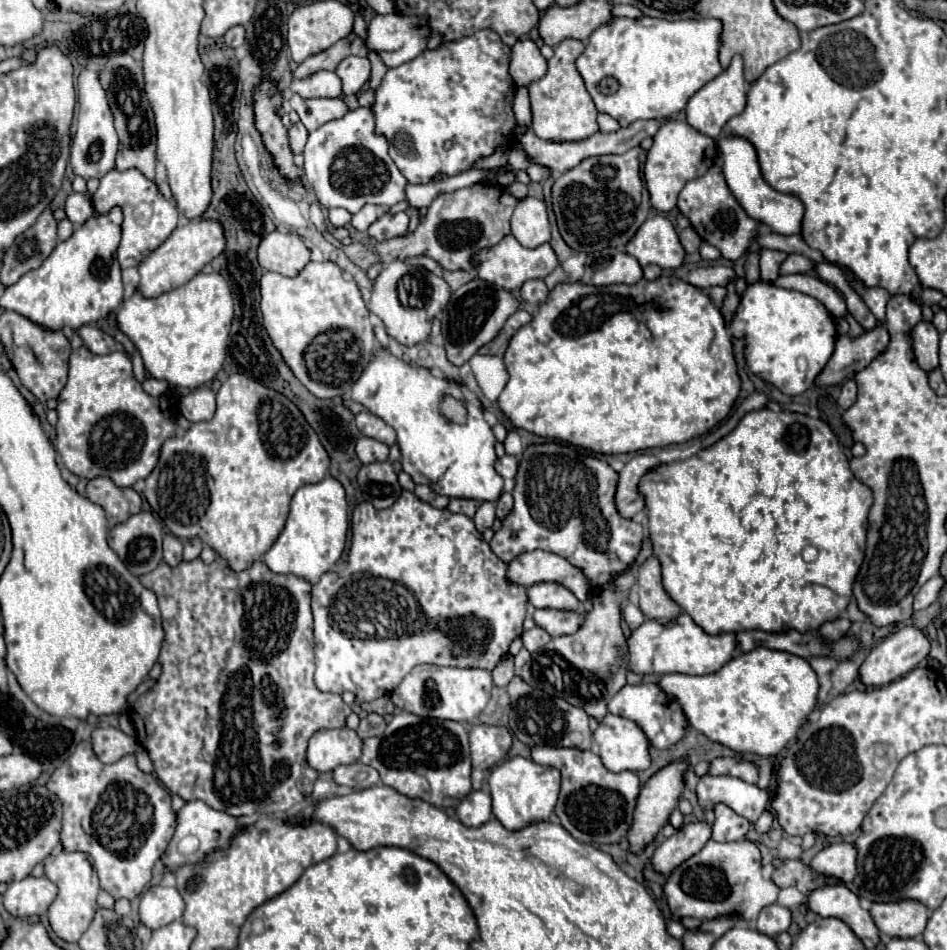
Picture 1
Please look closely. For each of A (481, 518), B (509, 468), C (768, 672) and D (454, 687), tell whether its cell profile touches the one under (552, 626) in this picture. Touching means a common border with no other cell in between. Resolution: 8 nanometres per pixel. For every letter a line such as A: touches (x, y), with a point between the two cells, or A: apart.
A: apart
B: apart
C: apart
D: apart

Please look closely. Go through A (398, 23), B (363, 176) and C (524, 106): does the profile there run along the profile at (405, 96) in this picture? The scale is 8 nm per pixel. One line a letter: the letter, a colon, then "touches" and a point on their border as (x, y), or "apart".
A: touches (407, 60)
B: touches (388, 147)
C: touches (512, 106)

